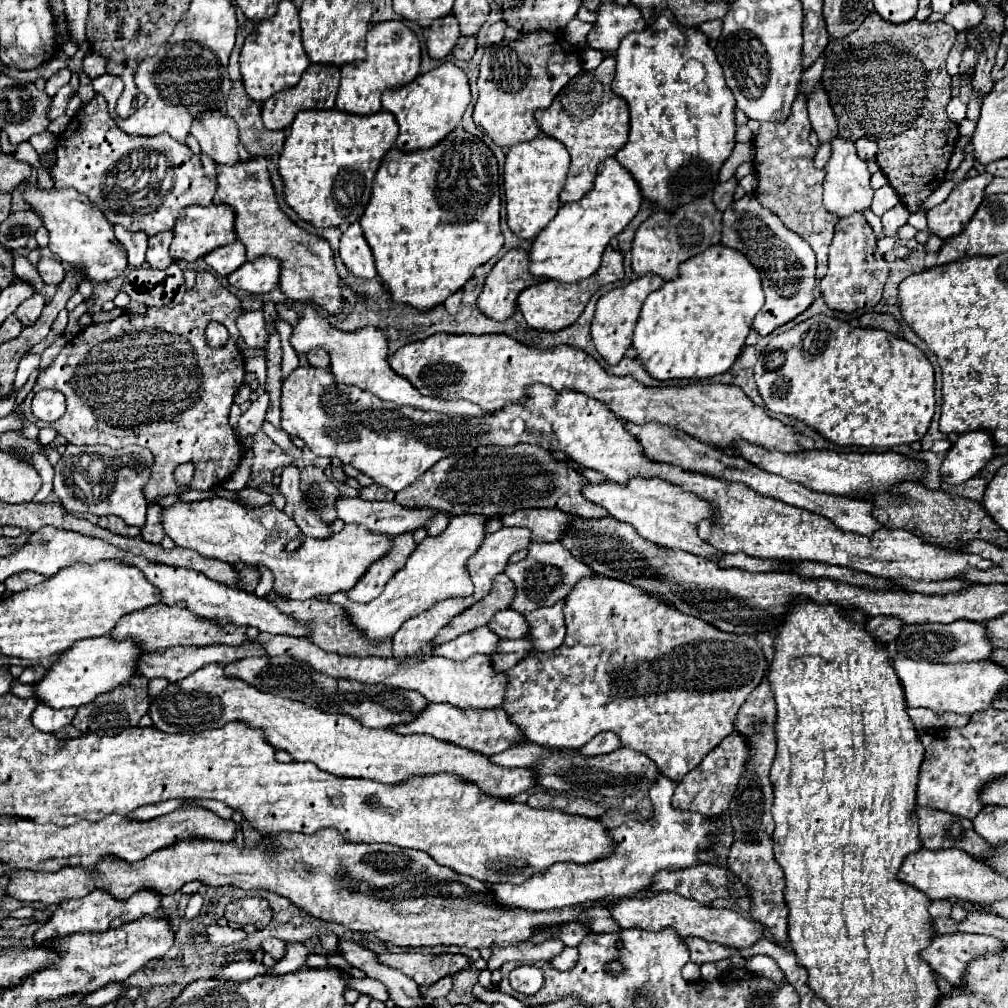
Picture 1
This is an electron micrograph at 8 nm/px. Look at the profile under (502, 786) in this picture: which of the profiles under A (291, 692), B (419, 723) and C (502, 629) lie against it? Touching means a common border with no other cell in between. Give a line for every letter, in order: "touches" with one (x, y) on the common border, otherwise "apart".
A: touches (301, 701)
B: touches (441, 740)
C: apart

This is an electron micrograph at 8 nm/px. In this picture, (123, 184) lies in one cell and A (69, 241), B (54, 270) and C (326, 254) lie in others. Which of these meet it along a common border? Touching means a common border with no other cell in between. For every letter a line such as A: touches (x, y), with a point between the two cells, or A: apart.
A: touches (89, 201)
B: apart
C: touches (215, 191)

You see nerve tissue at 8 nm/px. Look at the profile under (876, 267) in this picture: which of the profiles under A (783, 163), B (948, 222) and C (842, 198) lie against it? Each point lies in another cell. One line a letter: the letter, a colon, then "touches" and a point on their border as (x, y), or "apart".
A: touches (828, 248)
B: apart
C: touches (852, 214)

